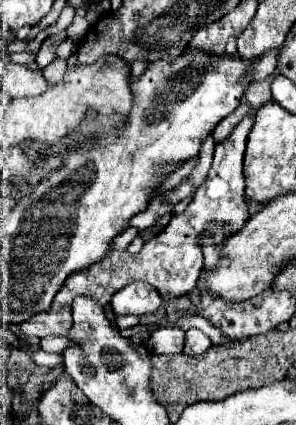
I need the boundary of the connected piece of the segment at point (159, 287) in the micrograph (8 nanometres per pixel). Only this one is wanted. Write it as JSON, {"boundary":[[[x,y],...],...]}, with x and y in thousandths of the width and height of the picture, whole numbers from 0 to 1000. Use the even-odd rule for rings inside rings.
{"boundary":[[[824,275],[791,299],[777,322],[730,341],[709,407],[703,407],[696,426],[676,435],[676,445],[655,454],[655,468],[642,473],[642,482],[615,501],[581,506],[581,515],[554,534],[554,544],[541,553],[514,558],[507,567],[493,567],[473,595],[439,600],[432,591],[399,595],[392,586],[372,586],[358,595],[358,605],[345,614],[304,624],[304,633],[243,642],[223,656],[223,671],[209,671],[209,680],[189,689],[169,727],[68,760],[68,779],[88,793],[115,788],[128,798],[149,798],[169,788],[223,788],[243,774],[243,713],[257,699],[284,694],[284,699],[318,704],[331,718],[358,722],[372,713],[378,694],[399,680],[412,680],[419,671],[432,671],[439,661],[507,666],[547,694],[554,713],[568,713],[574,704],[588,704],[615,689],[635,689],[662,671],[662,656],[689,624],[689,605],[682,605],[682,586],[676,586],[676,553],[689,544],[703,544],[716,525],[757,529],[777,548],[804,548],[845,515],[831,468],[824,468],[818,374],[824,374],[824,346],[831,346],[831,327],[851,304],[851,289],[858,289],[851,275]]]}

